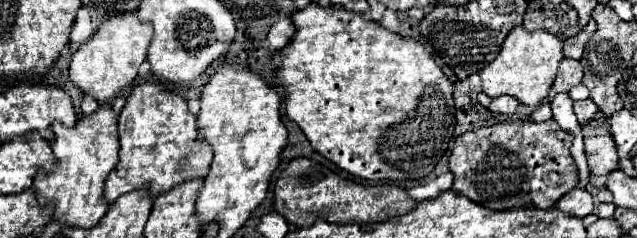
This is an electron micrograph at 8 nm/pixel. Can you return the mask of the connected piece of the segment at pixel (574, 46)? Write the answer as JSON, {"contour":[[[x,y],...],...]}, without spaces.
{"contour":[[[589,20],[589,24],[577,34],[577,36],[571,36],[563,42],[563,50],[565,50],[565,56],[567,58],[575,58],[579,60],[581,54],[583,54],[583,48],[587,44],[587,40],[591,40],[591,36],[595,34],[595,20]]]}

